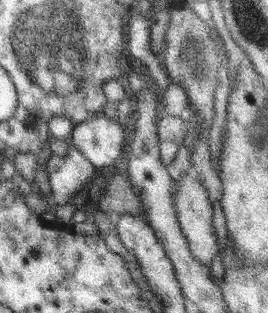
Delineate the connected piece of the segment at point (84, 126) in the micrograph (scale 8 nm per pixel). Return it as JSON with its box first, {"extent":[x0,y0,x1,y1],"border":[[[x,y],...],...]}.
{"extent":[69,113,125,168],"border":[[[97,113],[75,125],[69,146],[75,145],[97,168],[110,168],[122,155],[125,128]]]}

